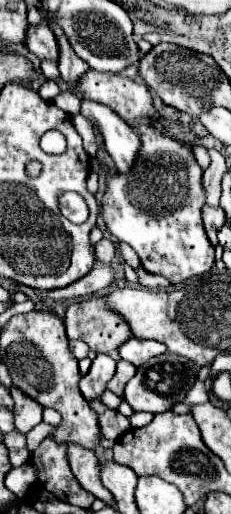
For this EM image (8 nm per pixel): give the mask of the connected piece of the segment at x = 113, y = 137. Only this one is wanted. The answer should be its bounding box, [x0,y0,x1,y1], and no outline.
[80,99,140,173]

